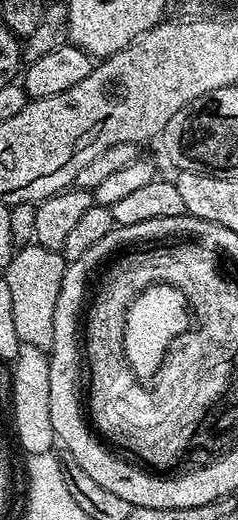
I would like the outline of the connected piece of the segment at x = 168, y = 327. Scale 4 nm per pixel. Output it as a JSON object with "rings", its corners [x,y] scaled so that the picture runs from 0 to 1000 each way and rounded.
{"rings":[[[643,538],[643,544],[613,544],[563,569],[550,569],[546,583],[529,585],[513,600],[513,627],[525,640],[513,642],[513,688],[555,719],[630,719],[647,708],[672,708],[681,688],[697,688],[697,662],[739,662],[748,650],[773,642],[840,642],[824,602],[798,592],[798,569],[782,567],[748,546],[714,544],[710,538]]]}

